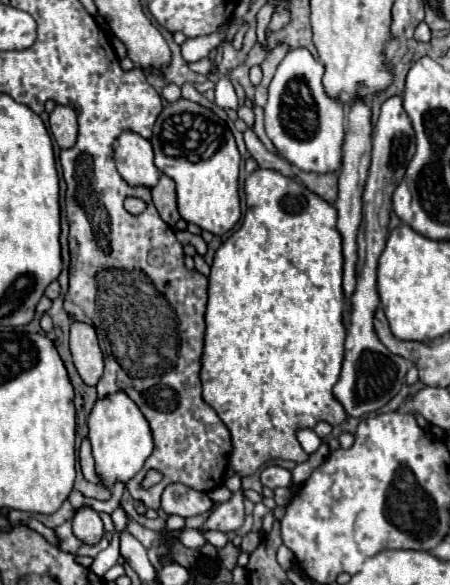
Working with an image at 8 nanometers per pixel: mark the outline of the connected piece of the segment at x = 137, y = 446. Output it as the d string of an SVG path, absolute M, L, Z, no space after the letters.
M115 392L105 398L99 398L87 418L89 424L89 442L93 448L97 474L103 478L103 486L111 488L117 480L131 480L145 464L153 450L153 434L143 412L133 404L125 392Z

